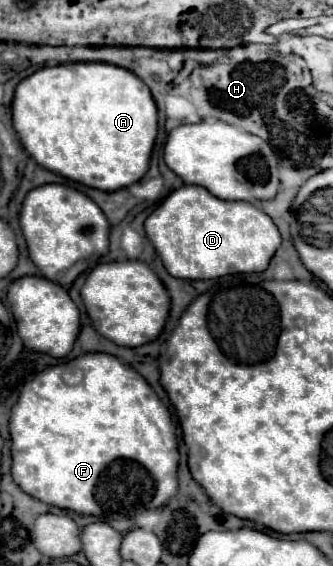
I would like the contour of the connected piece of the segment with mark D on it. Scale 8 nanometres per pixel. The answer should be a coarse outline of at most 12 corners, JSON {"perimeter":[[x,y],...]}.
{"perimeter":[[208,189],[172,191],[144,223],[180,279],[260,273],[274,221]]}

